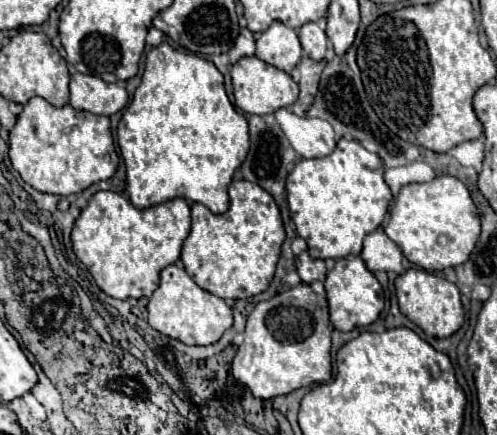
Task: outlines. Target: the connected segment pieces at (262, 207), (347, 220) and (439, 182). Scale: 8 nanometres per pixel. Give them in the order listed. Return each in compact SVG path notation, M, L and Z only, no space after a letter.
M245 179L233 181L229 185L229 197L231 207L223 215L213 215L201 203L191 207L193 223L191 233L183 243L181 261L201 289L221 299L237 301L263 293L271 285L285 241L285 229L277 203L259 185Z
M339 139L337 147L331 155L323 159L301 159L295 169L287 177L287 201L297 233L305 239L309 247L309 255L315 259L339 259L347 255L359 255L363 249L363 239L371 231L375 231L389 209L393 199L389 185L385 183L385 165L379 155L369 153L355 139Z
M439 175L427 183L413 183L401 189L385 225L385 233L399 245L403 255L425 271L443 271L463 265L477 245L481 221L477 205L467 187L451 175Z

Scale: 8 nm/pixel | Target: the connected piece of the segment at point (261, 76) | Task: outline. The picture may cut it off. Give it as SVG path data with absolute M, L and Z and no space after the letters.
M243 57L241 61L237 61L231 69L231 77L233 77L235 107L245 113L257 113L257 115L275 113L281 107L293 105L299 97L299 87L291 79L289 73L285 73L273 65L267 65L265 61L257 59L257 57Z

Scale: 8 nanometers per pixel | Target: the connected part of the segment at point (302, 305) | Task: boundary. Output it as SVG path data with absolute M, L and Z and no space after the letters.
M299 283L269 301L257 303L253 313L247 317L245 341L231 363L233 377L247 385L259 399L273 399L311 383L329 381L333 371L331 333L333 325L329 319L327 299L317 295L311 285Z

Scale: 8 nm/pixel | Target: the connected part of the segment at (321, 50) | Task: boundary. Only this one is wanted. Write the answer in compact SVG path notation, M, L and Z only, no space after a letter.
M305 23L299 29L299 41L303 45L303 51L311 59L321 61L325 57L325 51L327 51L327 35L325 35L323 29L317 27L317 23Z

